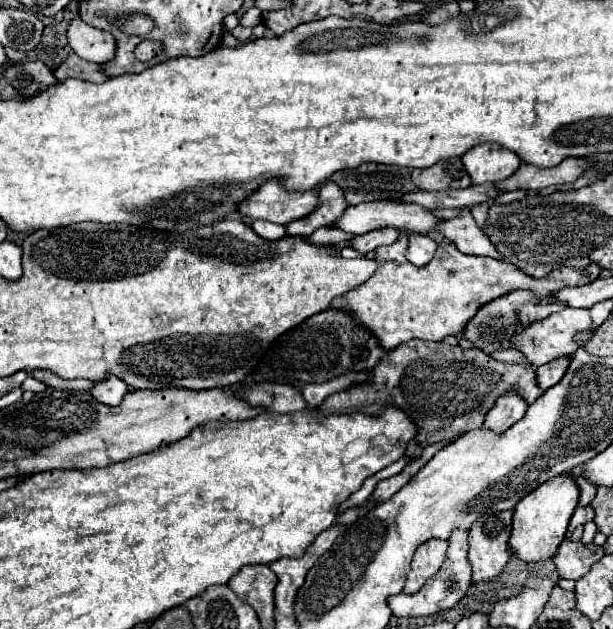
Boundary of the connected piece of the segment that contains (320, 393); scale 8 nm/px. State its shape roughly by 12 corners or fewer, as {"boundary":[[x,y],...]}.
{"boundary":[[349,373],[345,377],[303,387],[303,399],[309,409],[319,407],[325,397],[361,383],[367,373]]}

